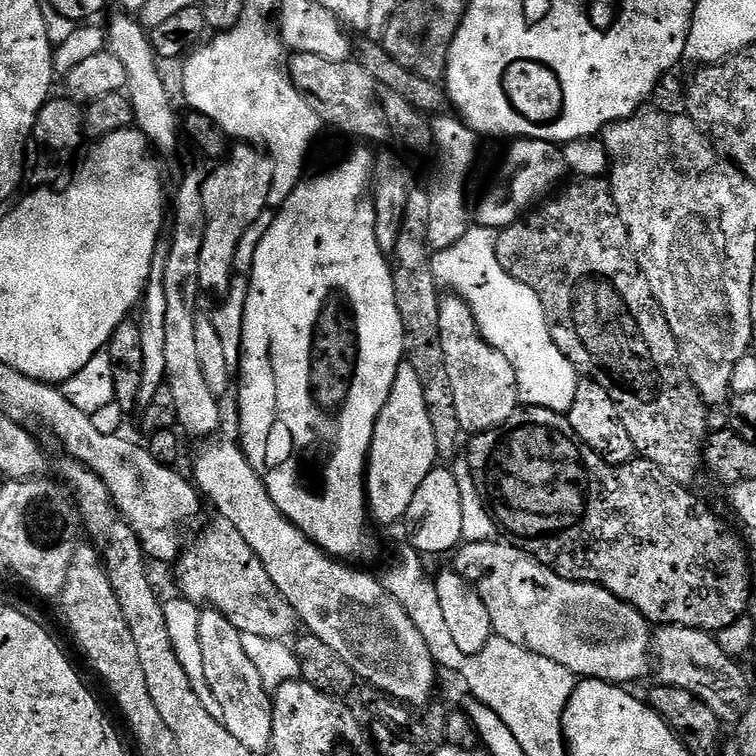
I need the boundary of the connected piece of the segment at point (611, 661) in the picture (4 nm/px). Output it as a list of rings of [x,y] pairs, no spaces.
[[[496,540],[465,543],[455,553],[457,556],[454,564],[455,571],[471,582],[482,598],[490,614],[495,635],[506,638],[506,642],[514,642],[514,646],[542,654],[542,658],[550,658],[550,662],[558,666],[566,666],[566,670],[570,670],[577,678],[632,686],[635,680],[640,680],[647,674],[648,667],[651,669],[654,664],[654,628],[641,612],[610,594],[610,590],[597,584],[579,584],[576,580],[562,578],[537,562],[533,556],[527,556],[515,544],[503,543]]]

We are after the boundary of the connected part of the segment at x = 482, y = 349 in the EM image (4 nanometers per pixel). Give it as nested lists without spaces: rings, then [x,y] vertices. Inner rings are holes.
[[[448,294],[441,299],[438,330],[442,338],[442,354],[446,358],[450,390],[454,390],[454,410],[458,410],[458,422],[463,431],[475,434],[505,424],[518,411],[521,403],[514,367],[505,355],[487,344],[470,306],[460,296]]]

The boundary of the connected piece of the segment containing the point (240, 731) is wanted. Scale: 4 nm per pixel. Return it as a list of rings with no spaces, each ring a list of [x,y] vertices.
[[[201,611],[198,637],[202,644],[206,682],[223,707],[222,723],[226,730],[230,730],[230,734],[234,734],[234,738],[238,738],[238,742],[242,742],[242,746],[246,746],[246,750],[253,754],[264,754],[272,745],[272,696],[270,690],[262,686],[262,677],[242,647],[240,634],[221,612]]]

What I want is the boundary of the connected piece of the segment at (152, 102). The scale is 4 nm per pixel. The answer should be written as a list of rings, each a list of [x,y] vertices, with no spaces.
[[[119,15],[106,24],[106,48],[126,69],[128,75],[126,95],[132,104],[135,127],[139,128],[161,157],[172,156],[176,152],[176,139],[181,139],[182,136],[182,124],[178,116],[176,120],[176,112],[172,109],[172,96],[168,93],[163,78],[160,77],[161,65],[158,63],[156,51],[152,48],[149,33],[135,15]]]

